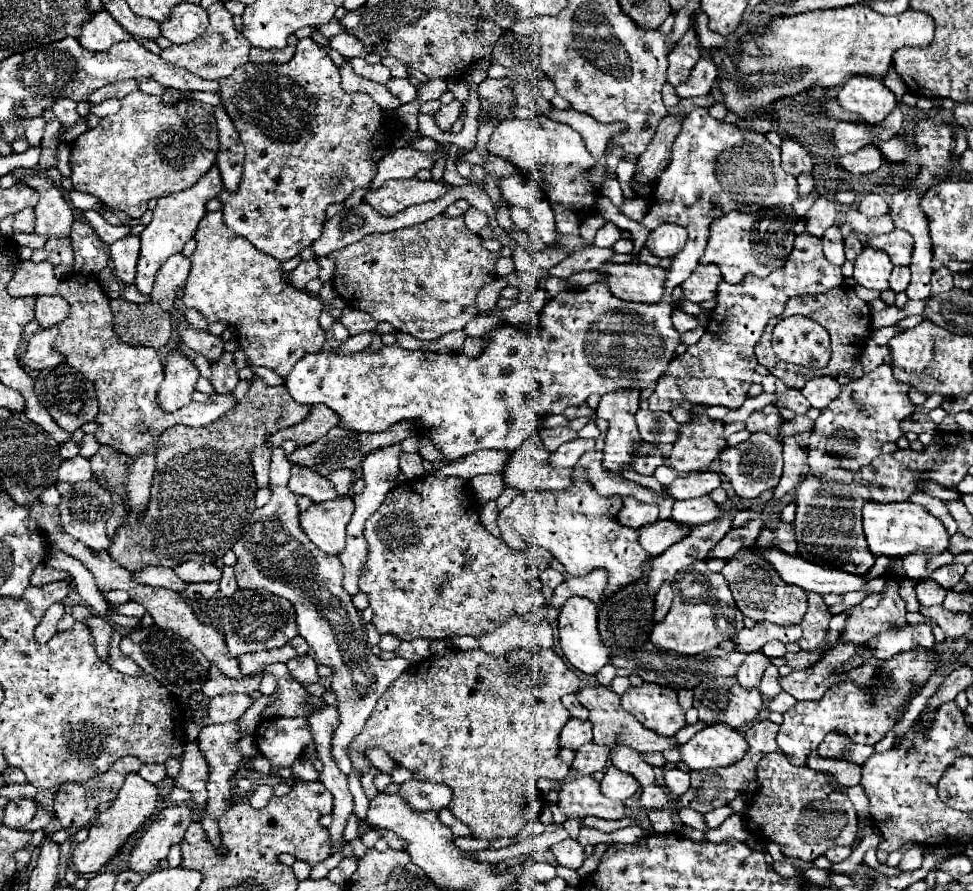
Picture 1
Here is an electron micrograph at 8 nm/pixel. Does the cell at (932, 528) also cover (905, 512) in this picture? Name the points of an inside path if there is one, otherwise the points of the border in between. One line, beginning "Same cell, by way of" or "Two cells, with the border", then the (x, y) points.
Same cell, by way of (919, 523)

